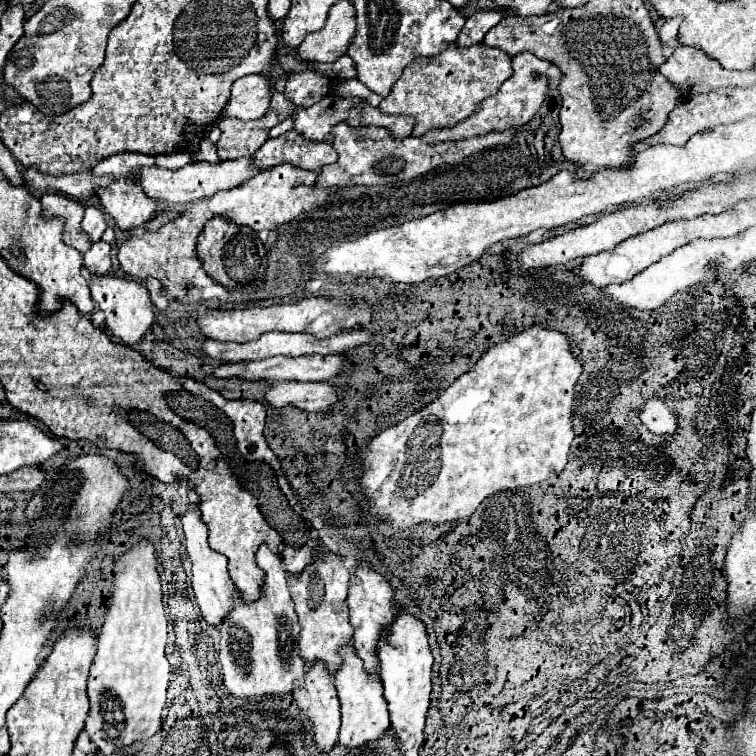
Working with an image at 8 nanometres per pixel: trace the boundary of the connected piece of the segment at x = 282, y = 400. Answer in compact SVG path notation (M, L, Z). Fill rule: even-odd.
M284 381L272 385L264 399L272 407L294 405L302 411L326 411L336 403L336 389L328 383L296 383Z

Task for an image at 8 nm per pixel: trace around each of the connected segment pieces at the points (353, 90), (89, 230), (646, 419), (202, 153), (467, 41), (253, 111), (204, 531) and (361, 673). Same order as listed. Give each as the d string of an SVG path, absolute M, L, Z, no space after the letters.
M350 79L350 81L338 81L338 95L342 97L360 97L364 101L368 101L372 107L378 107L382 103L382 97L376 95L374 91L370 91L368 87L364 87L358 79Z
M86 207L86 215L82 219L82 231L88 235L90 243L98 243L106 231L104 213L96 207Z
M662 399L646 401L640 411L640 421L656 435L676 435L680 423L676 413L672 413Z
M202 139L202 143L200 143L200 151L198 151L198 157L196 157L196 161L208 161L208 163L220 163L222 159L218 157L218 153L216 153L216 145L210 141L210 139Z
M478 11L478 13L474 13L472 17L466 19L466 25L462 27L462 31L456 39L456 47L470 47L474 43L480 43L484 39L484 35L488 33L488 29L492 29L504 17L506 17L504 11Z
M246 75L234 81L230 101L224 113L216 121L224 117L236 117L242 121L260 119L268 111L268 105L270 105L272 85L268 79L270 79L268 75Z
M192 501L190 507L188 507L188 513L184 517L184 531L186 531L186 537L200 537L196 539L194 543L186 541L186 555L190 555L190 563L194 563L194 571L190 571L190 587L194 587L194 599L198 599L198 605L194 605L198 609L198 617L210 625L210 627L218 627L228 611L234 607L234 583L228 575L228 563L226 563L226 557L212 551L210 545L208 545L208 529L202 519L198 519L198 503Z
M350 645L342 651L342 667L334 677L334 685L338 689L340 707L342 707L342 727L340 727L340 745L346 751L364 749L368 743L374 743L386 735L390 729L390 715L382 695L382 681L378 675L368 675L362 667L362 659L358 659L354 647Z

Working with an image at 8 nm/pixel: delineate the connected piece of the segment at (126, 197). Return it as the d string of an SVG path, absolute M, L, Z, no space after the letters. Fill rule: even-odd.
M124 179L114 181L114 185L102 187L102 191L98 191L104 213L110 215L122 231L144 227L144 223L158 215L158 205L152 205L154 201L146 199L140 189L142 187L138 187L138 183L126 183Z

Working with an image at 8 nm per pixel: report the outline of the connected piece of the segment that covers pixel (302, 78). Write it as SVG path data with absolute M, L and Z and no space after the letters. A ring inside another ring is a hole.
M306 67L300 73L292 73L288 77L284 95L296 107L310 107L322 101L330 93L332 79L314 71L314 67Z

